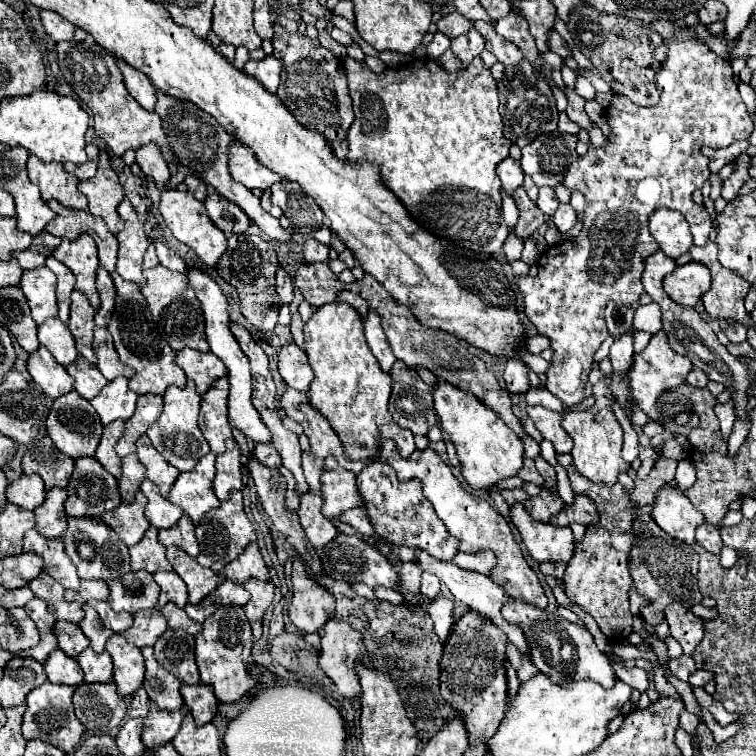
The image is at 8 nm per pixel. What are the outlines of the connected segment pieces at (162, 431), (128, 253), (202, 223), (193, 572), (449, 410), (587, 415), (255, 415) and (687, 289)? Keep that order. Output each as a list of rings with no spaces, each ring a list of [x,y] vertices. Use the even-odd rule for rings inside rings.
[[[187,380],[185,388],[177,388],[177,386],[167,388],[163,400],[165,400],[165,408],[157,418],[157,422],[147,430],[147,436],[171,466],[175,466],[179,472],[191,472],[195,464],[211,452],[197,422],[201,410],[201,396],[195,392],[195,384]]]
[[[125,198],[117,208],[121,220],[125,222],[125,228],[117,234],[119,240],[119,260],[117,260],[117,274],[123,276],[123,280],[143,284],[143,256],[149,246],[147,234],[143,230],[143,224],[137,220],[137,212],[133,210],[131,202]]]
[[[163,190],[161,192],[161,216],[165,218],[167,226],[171,228],[173,236],[181,240],[183,244],[191,246],[197,256],[207,264],[215,266],[221,254],[227,250],[227,238],[225,234],[211,222],[211,218],[205,212],[203,202],[199,202],[191,192],[181,192],[181,190]]]
[[[169,548],[167,560],[171,562],[173,570],[183,578],[183,582],[187,584],[191,604],[207,598],[207,594],[211,594],[223,582],[223,576],[215,574],[211,568],[203,568],[195,558],[187,556],[179,548]]]
[[[437,378],[433,384],[435,410],[441,420],[441,428],[449,434],[461,460],[461,474],[473,488],[489,488],[495,482],[515,476],[523,466],[523,442],[519,436],[501,420],[497,412],[485,406],[475,394],[455,388],[451,382]]]
[[[599,381],[593,385],[593,395],[595,403],[587,410],[563,410],[563,428],[565,432],[573,438],[575,446],[571,450],[573,464],[591,482],[605,482],[605,484],[615,484],[617,476],[621,472],[627,472],[629,464],[621,458],[621,446],[623,446],[623,430],[619,422],[615,420],[611,412],[611,391]]]
[[[187,266],[185,270],[185,284],[189,288],[195,290],[199,302],[201,302],[201,310],[203,310],[203,316],[205,316],[205,334],[207,334],[207,342],[211,346],[211,352],[227,366],[229,374],[229,418],[233,420],[233,424],[249,438],[253,440],[255,444],[257,442],[269,442],[271,440],[271,434],[267,430],[267,426],[261,422],[259,418],[259,412],[253,408],[251,404],[251,372],[249,372],[249,360],[247,356],[243,354],[243,350],[239,348],[237,340],[233,338],[231,330],[229,330],[229,316],[227,316],[227,298],[221,290],[221,286],[201,268],[197,266]]]
[[[689,262],[683,266],[677,266],[671,274],[665,276],[663,286],[671,300],[675,300],[681,306],[695,306],[699,298],[709,290],[709,270],[707,266],[699,262]]]

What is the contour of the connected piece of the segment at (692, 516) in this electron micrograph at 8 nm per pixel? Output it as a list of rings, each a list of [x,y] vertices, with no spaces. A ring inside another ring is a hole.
[[[663,486],[659,490],[651,516],[669,536],[689,546],[695,544],[697,526],[705,522],[703,514],[695,510],[691,500],[683,492],[673,490],[671,486]]]

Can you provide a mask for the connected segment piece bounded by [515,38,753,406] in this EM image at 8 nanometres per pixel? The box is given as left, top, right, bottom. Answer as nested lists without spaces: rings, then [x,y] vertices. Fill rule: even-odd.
[[[667,38],[667,42],[663,44],[667,46],[667,60],[657,72],[657,88],[661,92],[659,104],[641,108],[627,96],[613,94],[611,104],[605,110],[607,122],[613,128],[613,134],[609,136],[611,144],[601,148],[589,146],[589,152],[577,158],[565,174],[563,184],[569,190],[583,192],[585,196],[585,216],[579,236],[569,242],[559,242],[545,254],[541,254],[541,258],[537,260],[537,276],[515,276],[519,292],[523,294],[525,316],[539,334],[551,340],[551,348],[555,352],[553,366],[551,370],[547,370],[545,388],[567,406],[575,406],[585,398],[585,384],[587,374],[593,366],[593,354],[597,352],[601,342],[609,337],[603,316],[607,302],[613,300],[629,306],[643,294],[643,260],[651,252],[657,252],[657,242],[647,228],[649,214],[661,206],[683,212],[683,216],[689,220],[693,242],[697,246],[703,246],[709,240],[711,218],[705,206],[699,206],[691,200],[691,194],[709,178],[709,160],[703,154],[703,146],[727,148],[741,138],[749,138],[749,134],[753,132],[753,122],[747,114],[745,104],[741,102],[731,64],[727,60],[711,52],[711,48],[701,40],[681,42]]]

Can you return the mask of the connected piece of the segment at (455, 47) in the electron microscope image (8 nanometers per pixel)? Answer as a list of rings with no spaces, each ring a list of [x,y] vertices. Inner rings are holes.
[[[471,28],[467,34],[451,40],[451,50],[467,66],[467,64],[471,64],[471,60],[475,56],[479,56],[485,50],[485,38],[475,28]]]

